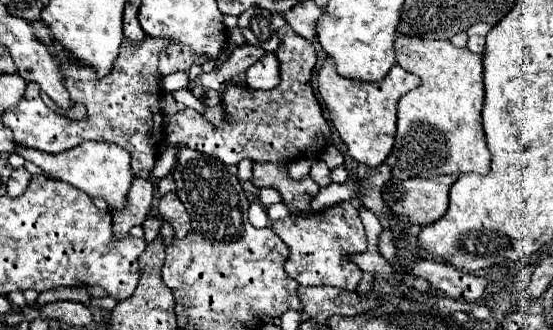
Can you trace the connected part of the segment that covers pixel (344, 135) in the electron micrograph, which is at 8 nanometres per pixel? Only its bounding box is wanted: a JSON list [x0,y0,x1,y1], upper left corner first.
[317,59,419,167]

